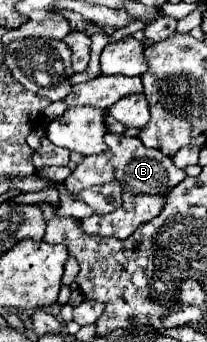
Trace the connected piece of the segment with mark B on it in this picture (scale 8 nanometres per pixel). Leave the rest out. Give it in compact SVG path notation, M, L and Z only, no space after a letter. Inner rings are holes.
M106 133L104 143L108 145L108 149L102 151L100 155L88 155L80 165L76 165L76 169L64 181L64 185L70 193L80 193L82 189L88 189L94 185L118 181L122 187L122 205L106 215L94 213L86 219L80 219L80 227L84 229L84 233L90 233L90 235L126 239L140 225L152 221L160 213L160 209L164 209L164 193L176 187L186 177L186 171L176 169L174 161L168 155L160 153L160 149L144 147L142 141L136 137L126 137L122 133Z

